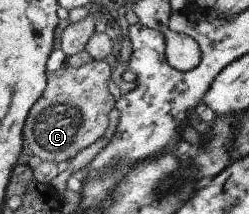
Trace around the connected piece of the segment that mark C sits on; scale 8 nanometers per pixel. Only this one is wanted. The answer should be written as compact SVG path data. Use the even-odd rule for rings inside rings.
M91 61L77 68L64 64L54 72L45 71L45 87L40 98L28 110L22 136L34 158L63 166L75 154L103 135L107 113L115 99L106 88L110 67L104 61Z

